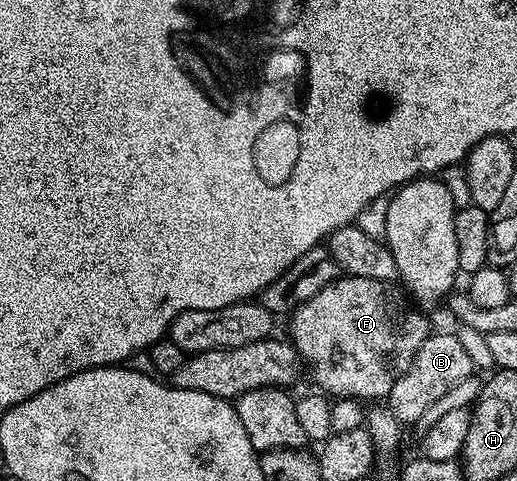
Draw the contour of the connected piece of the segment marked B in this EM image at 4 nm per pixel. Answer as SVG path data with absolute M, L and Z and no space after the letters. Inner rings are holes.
M429 333L422 348L418 348L410 368L406 368L406 372L396 381L394 388L390 388L386 405L392 409L400 423L419 423L423 419L426 408L430 408L430 404L436 403L444 393L450 392L454 384L473 377L473 374L474 367L471 364L469 353L462 348L461 341L456 338L455 333Z

